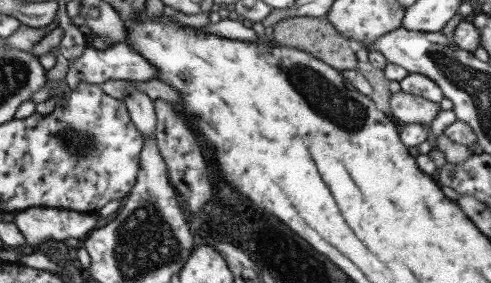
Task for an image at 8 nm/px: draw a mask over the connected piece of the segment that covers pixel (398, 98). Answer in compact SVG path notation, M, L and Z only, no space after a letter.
M395 90L389 99L389 106L392 110L392 118L399 125L415 123L431 125L440 111L439 103L433 103L425 98Z

